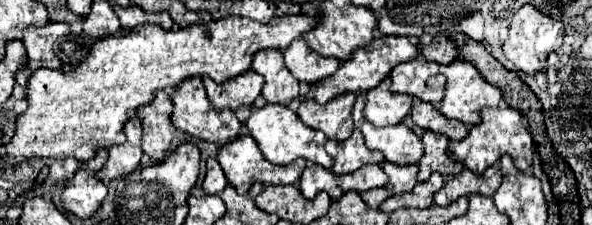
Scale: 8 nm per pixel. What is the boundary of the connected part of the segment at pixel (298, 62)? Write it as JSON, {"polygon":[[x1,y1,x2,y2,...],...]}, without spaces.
{"polygon":[[296,38,286,50,284,50,284,60,288,70,306,84,316,84,324,76,336,72,340,62,336,58,324,58,316,56,318,52,312,52,308,44,304,44,302,38]]}

